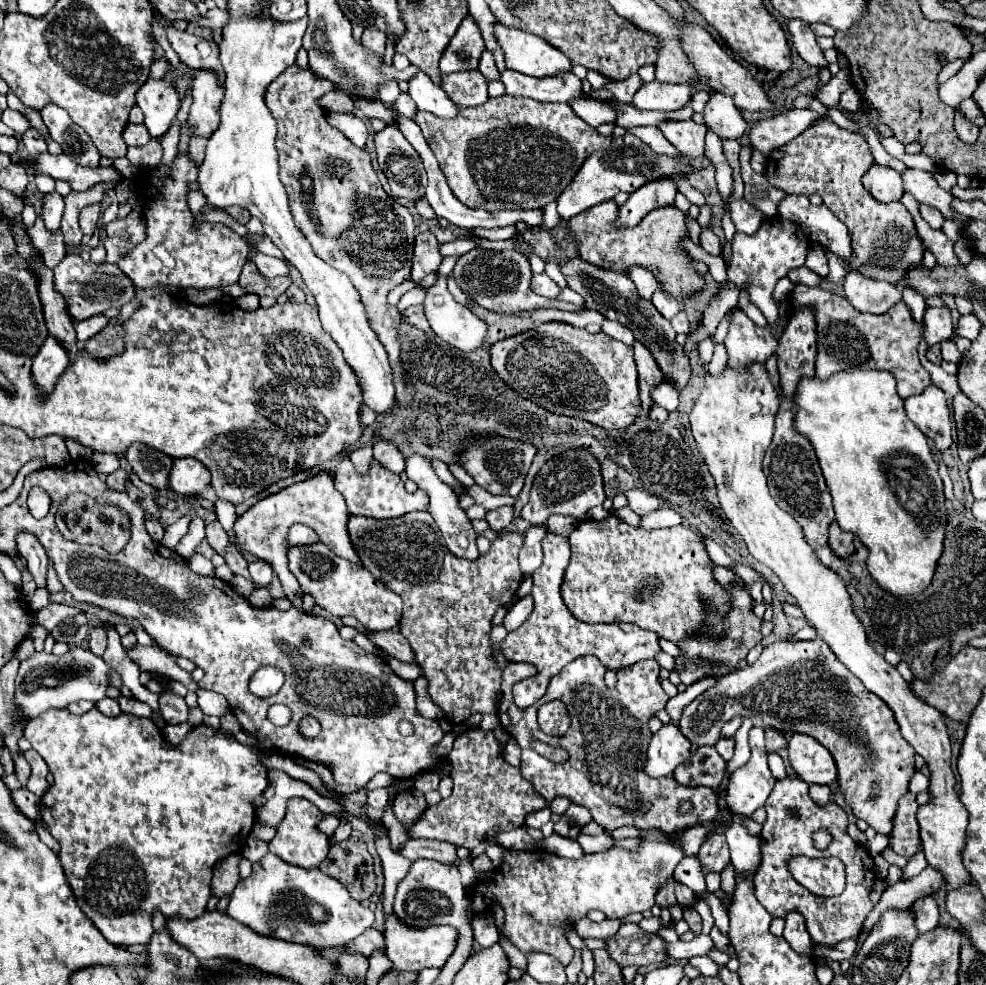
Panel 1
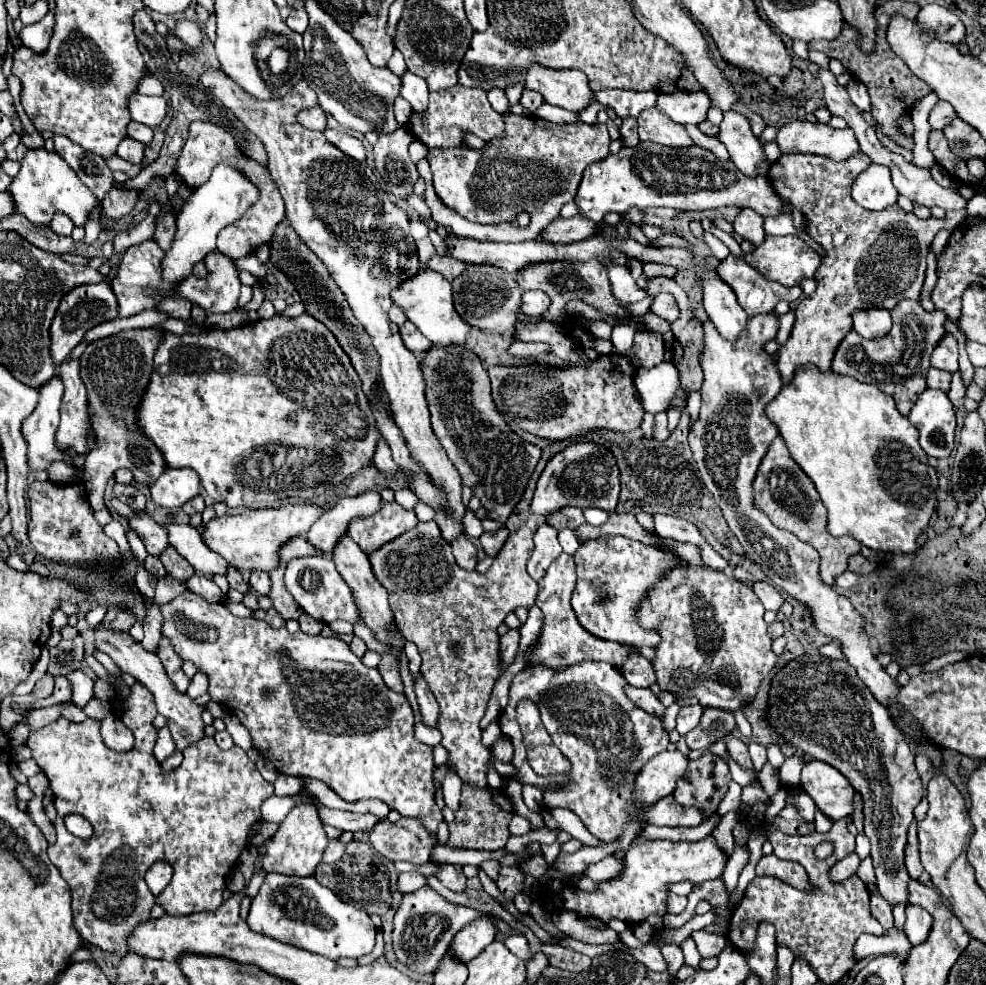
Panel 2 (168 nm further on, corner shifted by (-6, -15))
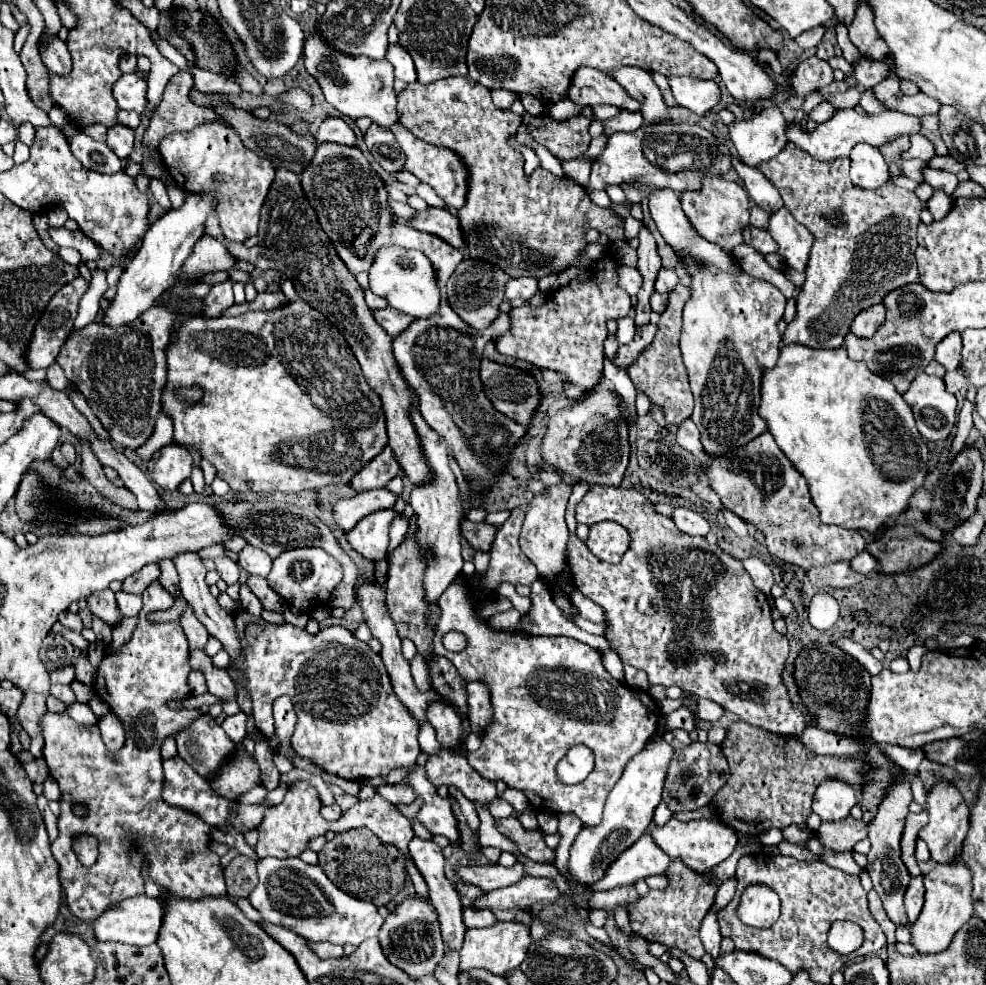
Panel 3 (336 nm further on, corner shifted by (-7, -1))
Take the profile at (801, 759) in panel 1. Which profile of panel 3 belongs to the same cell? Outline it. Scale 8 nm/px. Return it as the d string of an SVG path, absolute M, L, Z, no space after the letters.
M824 779L814 795L812 811L824 821L838 821L850 815L850 809L858 803L856 789L840 779Z

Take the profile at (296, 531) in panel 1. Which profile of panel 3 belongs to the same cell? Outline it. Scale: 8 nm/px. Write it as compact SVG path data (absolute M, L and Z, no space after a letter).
M370 489L370 491L362 491L356 493L350 499L338 499L332 513L334 513L334 521L336 525L348 533L362 517L380 511L380 509L388 509L394 507L396 495L390 493L388 489Z

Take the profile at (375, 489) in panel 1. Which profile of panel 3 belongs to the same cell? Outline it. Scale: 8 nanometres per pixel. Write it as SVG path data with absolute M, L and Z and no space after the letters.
M382 509L376 513L366 515L358 525L348 533L348 543L352 549L356 549L360 555L364 555L370 561L380 561L388 555L388 543L390 543L390 525L394 519L402 517L394 509Z

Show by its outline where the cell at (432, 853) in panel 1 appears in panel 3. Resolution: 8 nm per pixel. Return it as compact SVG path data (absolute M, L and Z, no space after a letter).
M490 863L486 867L478 865L468 865L468 867L456 867L456 875L470 885L480 887L482 891L494 891L500 887L508 887L518 883L524 877L524 867L516 863L512 869L502 867L498 863Z

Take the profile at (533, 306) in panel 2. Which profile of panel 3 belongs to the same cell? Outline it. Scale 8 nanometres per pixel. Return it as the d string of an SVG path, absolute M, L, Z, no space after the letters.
M522 277L522 279L512 279L506 283L506 299L530 299L532 295L538 293L538 279L534 277Z

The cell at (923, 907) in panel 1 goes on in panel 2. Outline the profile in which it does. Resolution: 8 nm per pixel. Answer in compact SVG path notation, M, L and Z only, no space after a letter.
M907 905L905 915L907 915L907 923L905 923L907 939L911 941L911 945L923 943L931 931L931 923L933 923L931 915L927 915L927 911L919 905Z

